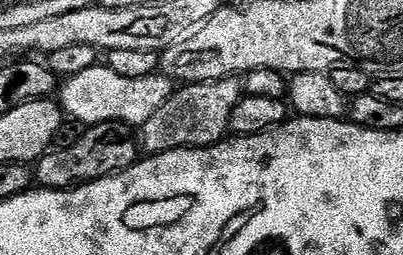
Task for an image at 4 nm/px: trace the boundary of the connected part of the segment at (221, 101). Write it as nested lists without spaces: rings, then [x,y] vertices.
[[[225,76],[222,80],[209,80],[199,84],[187,84],[179,87],[148,118],[148,122],[140,125],[140,148],[143,153],[157,154],[171,152],[177,148],[209,148],[212,144],[221,144],[227,139],[230,132],[230,119],[236,102],[240,102],[244,95],[244,84],[238,76]]]

